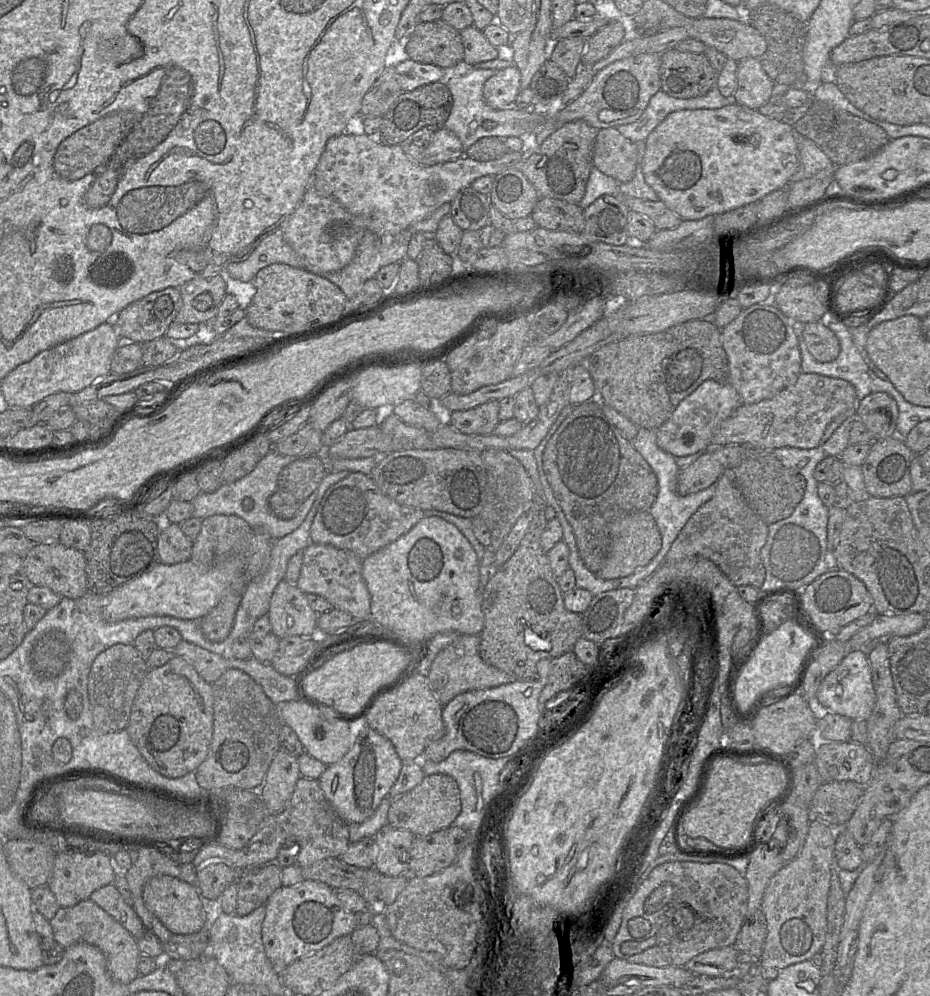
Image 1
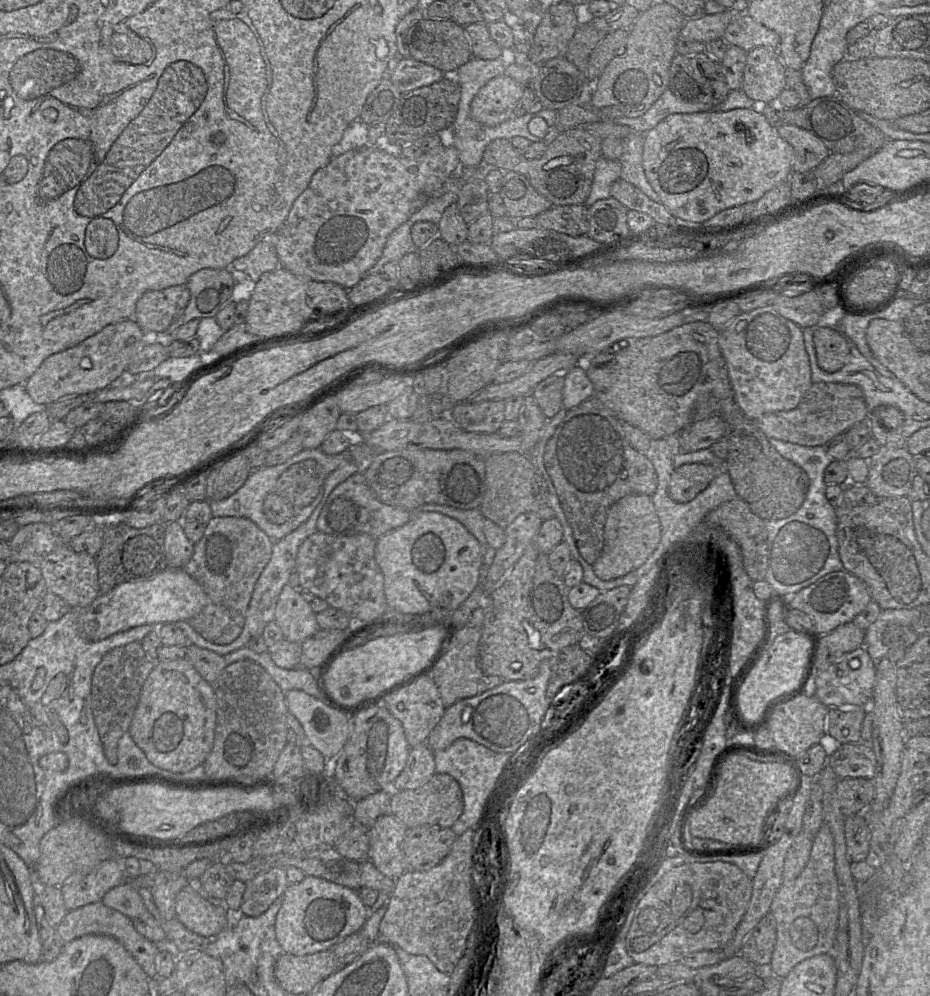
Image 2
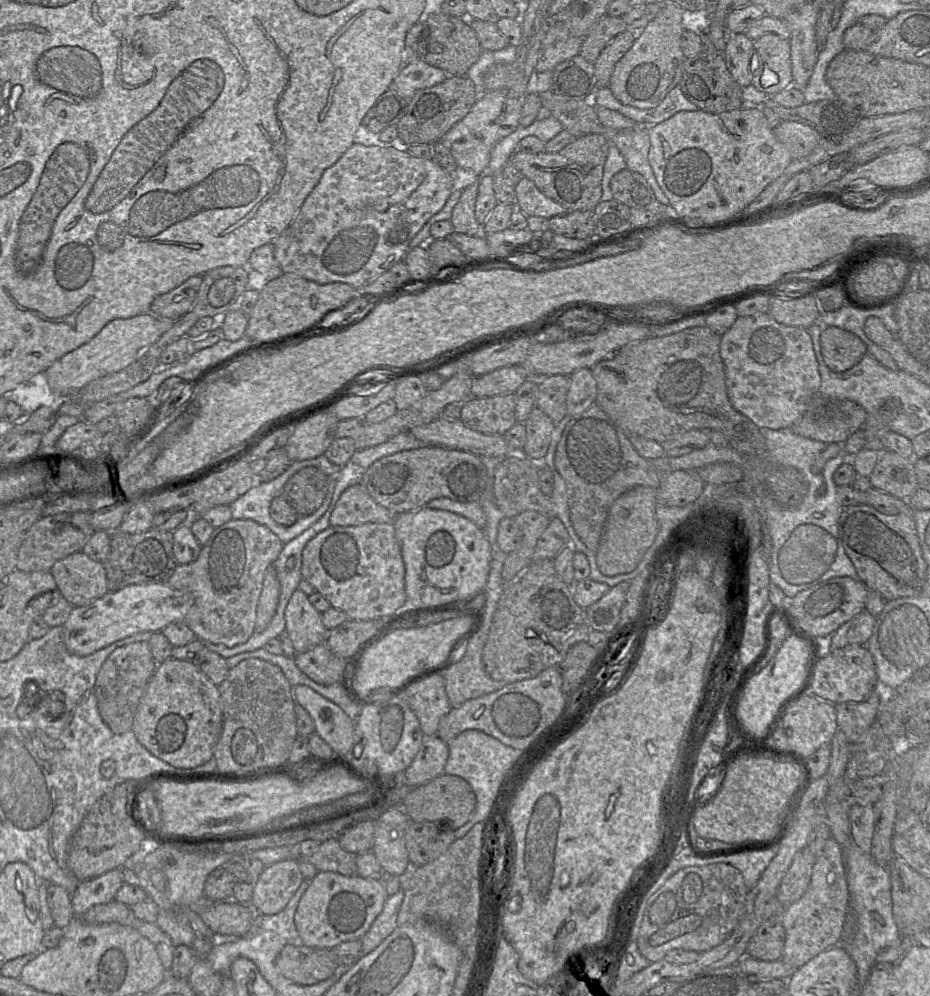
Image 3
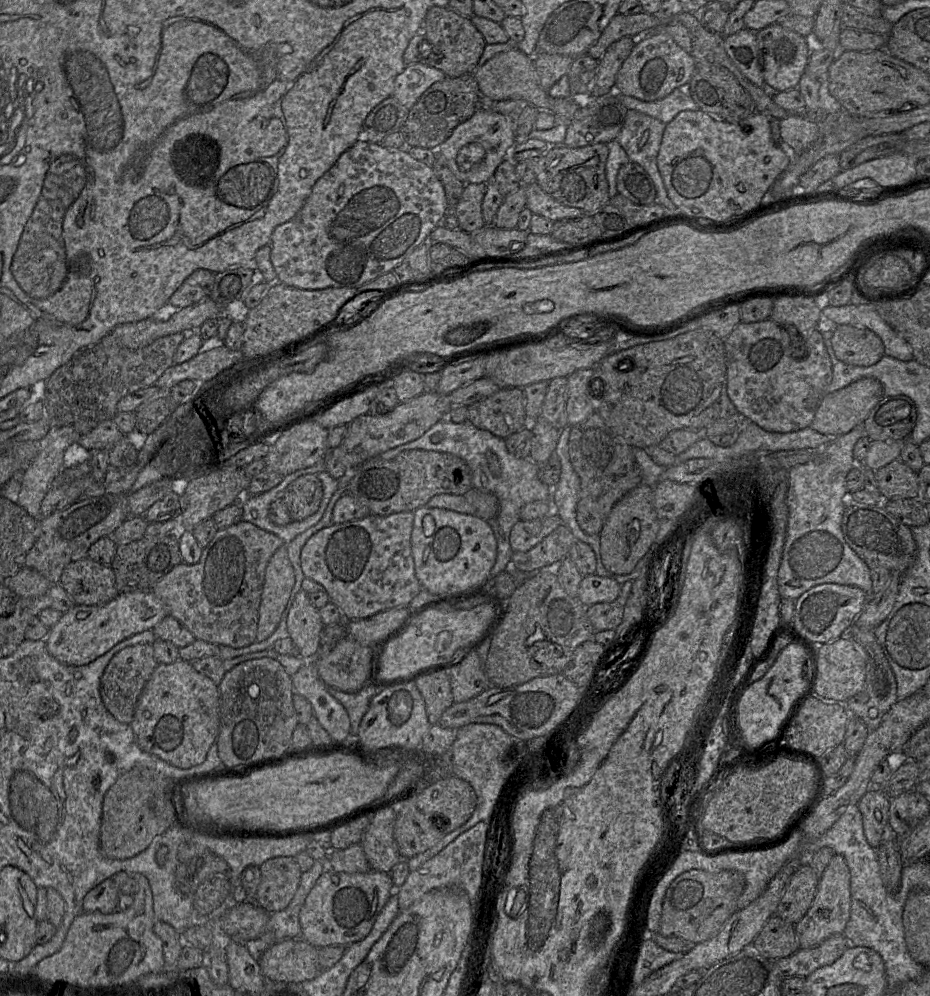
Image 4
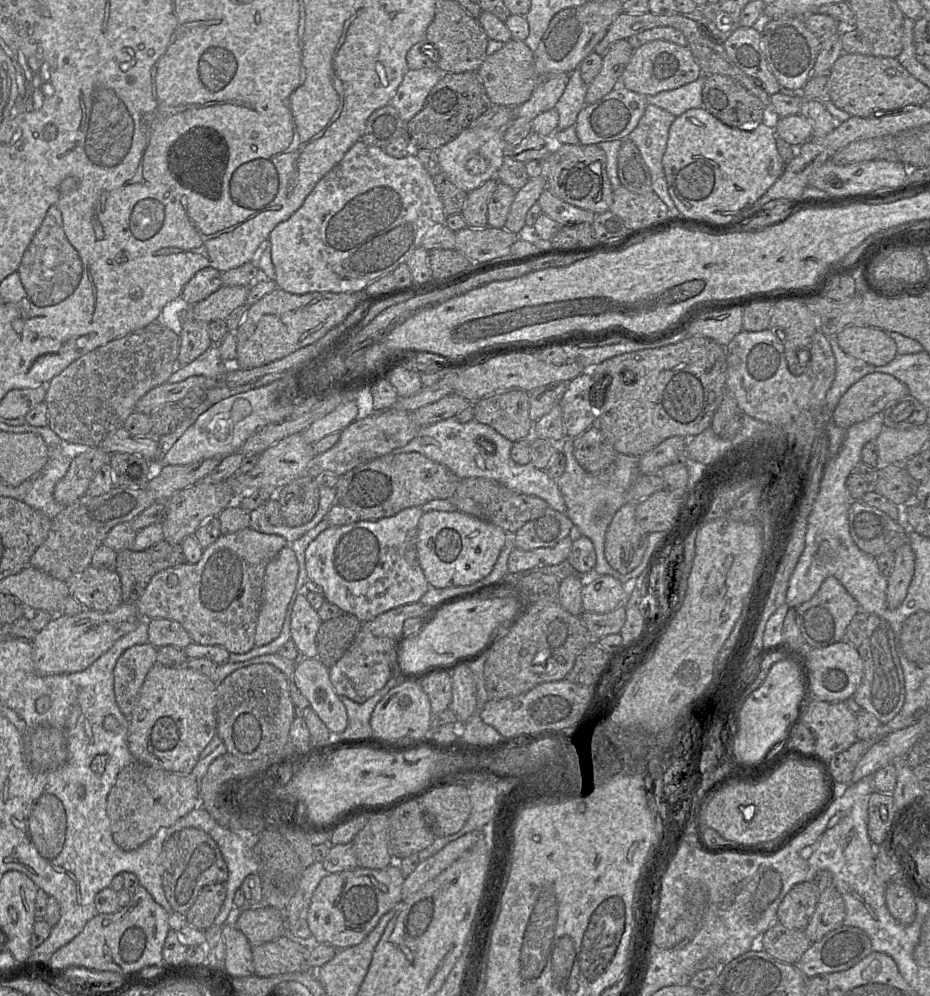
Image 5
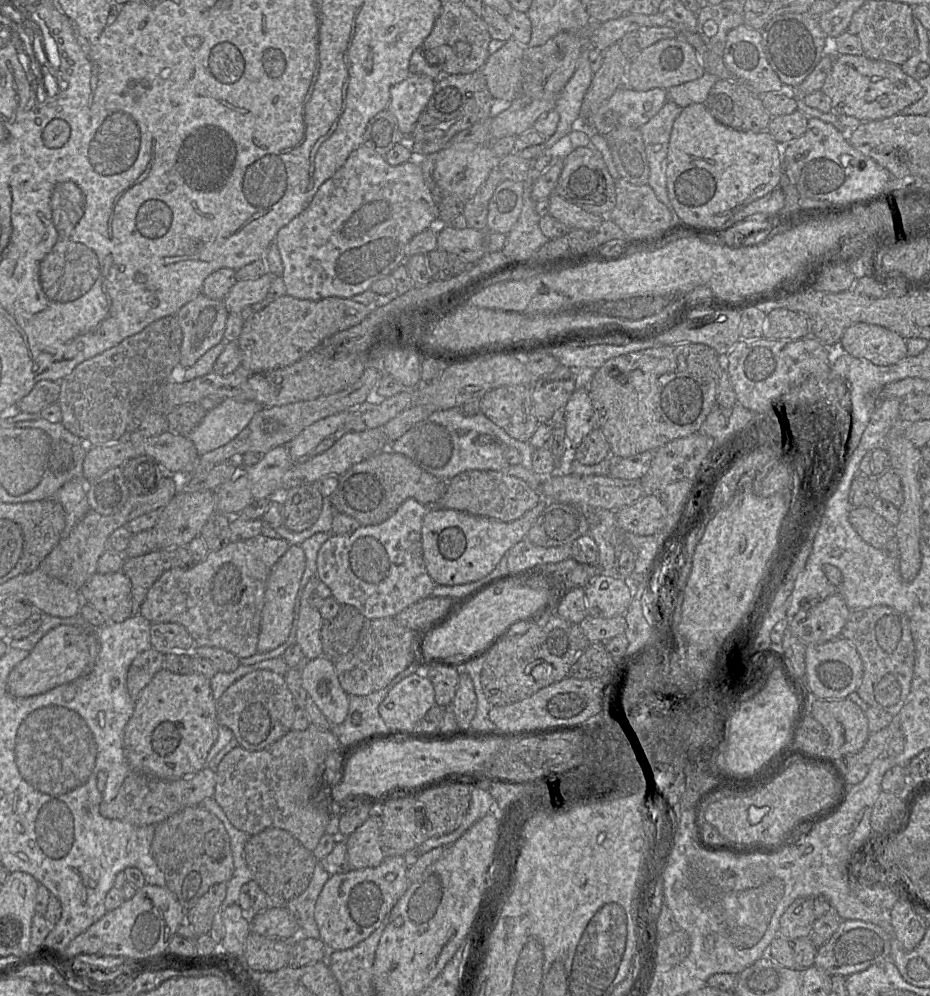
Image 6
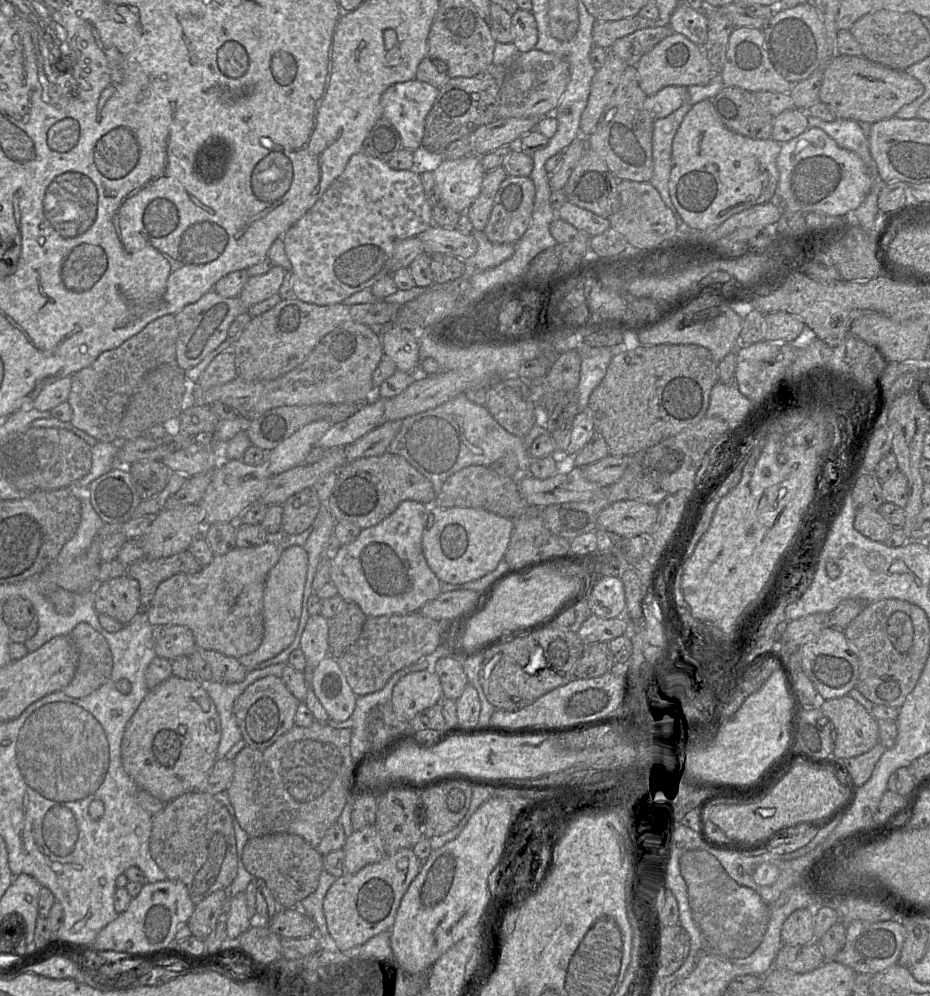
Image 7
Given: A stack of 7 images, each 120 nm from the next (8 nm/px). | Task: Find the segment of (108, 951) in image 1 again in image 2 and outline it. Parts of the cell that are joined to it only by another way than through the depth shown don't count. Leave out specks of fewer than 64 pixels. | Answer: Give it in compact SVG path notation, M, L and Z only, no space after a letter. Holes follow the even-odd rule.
M101 901L69 911L55 928L55 931L64 943L87 934L111 936L125 947L148 977L156 977L154 960L159 951L157 945L137 932L133 926L132 919L117 910L107 907Z

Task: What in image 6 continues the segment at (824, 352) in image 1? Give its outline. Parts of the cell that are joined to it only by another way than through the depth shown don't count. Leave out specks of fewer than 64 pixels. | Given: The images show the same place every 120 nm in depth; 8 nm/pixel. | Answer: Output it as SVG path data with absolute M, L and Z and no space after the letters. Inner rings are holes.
M864 322L846 328L840 342L848 354L867 359L875 365L895 364L908 355L906 340L902 336L882 326Z

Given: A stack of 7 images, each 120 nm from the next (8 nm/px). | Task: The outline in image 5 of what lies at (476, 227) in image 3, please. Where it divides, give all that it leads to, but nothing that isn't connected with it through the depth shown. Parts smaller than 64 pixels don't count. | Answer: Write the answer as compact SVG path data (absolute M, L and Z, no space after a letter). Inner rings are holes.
M492 178L467 194L465 205L461 211L467 227L485 227L488 225L488 202L497 184L498 180Z

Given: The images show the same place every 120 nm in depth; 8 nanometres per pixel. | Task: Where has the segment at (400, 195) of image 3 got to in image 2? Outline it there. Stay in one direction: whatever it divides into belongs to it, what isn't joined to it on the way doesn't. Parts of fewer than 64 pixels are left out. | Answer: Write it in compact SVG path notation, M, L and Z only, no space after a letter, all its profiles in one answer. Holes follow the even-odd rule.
M448 141L447 144L441 144L429 152L424 153L417 159L408 159L401 155L389 154L376 148L374 144L371 144L371 147L360 147L333 157L326 166L318 169L312 176L308 187L295 200L286 220L275 235L274 248L280 261L280 267L283 267L293 274L317 282L333 282L342 286L346 290L352 288L358 284L364 276L366 276L366 272L381 257L389 235L401 224L406 222L412 214L424 207L431 198L440 197L448 189L452 188L452 176L458 172L459 168L460 160L458 151Z

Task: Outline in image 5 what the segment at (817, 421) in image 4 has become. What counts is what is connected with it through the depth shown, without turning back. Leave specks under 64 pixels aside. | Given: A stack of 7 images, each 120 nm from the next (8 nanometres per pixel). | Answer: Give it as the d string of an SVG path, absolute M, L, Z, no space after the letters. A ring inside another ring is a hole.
M869 373L854 383L840 398L831 421L848 428L882 412L886 406L909 394L907 385L887 373Z

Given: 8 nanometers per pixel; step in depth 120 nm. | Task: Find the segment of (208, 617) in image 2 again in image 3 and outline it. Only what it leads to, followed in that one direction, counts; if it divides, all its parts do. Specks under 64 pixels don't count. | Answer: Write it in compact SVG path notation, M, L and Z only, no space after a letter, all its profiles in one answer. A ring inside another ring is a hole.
M232 518L214 529L194 562L177 565L166 584L193 596L194 603L184 622L196 638L228 648L249 640L254 634L257 604L266 572L283 546L266 526L251 519Z

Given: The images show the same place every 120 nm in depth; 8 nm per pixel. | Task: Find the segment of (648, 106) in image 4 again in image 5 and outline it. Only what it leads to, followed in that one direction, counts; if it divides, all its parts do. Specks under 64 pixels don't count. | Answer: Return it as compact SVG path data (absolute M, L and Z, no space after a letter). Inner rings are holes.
M704 76L673 90L647 96L648 104L658 106L675 117L692 108L702 108Z

